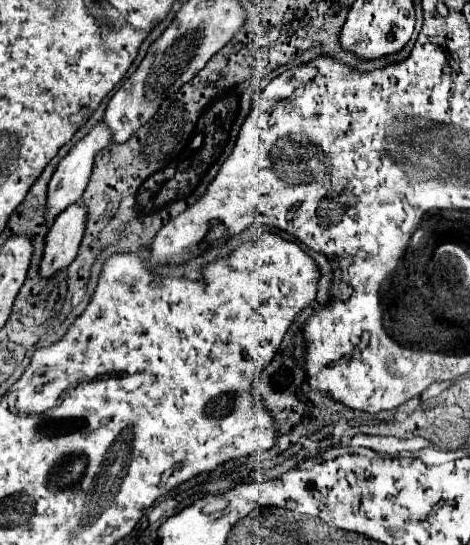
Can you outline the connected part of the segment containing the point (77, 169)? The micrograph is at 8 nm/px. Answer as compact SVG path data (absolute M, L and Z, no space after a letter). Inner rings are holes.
M97 123L91 133L87 137L83 137L69 153L67 157L59 163L57 171L53 173L51 181L49 181L49 189L47 189L47 205L45 205L45 221L47 221L47 227L53 223L53 219L63 213L71 203L77 203L83 195L83 189L87 187L89 183L89 175L91 175L91 167L93 167L93 159L95 155L105 149L107 145L111 143L111 135L107 131L107 127L103 123Z

